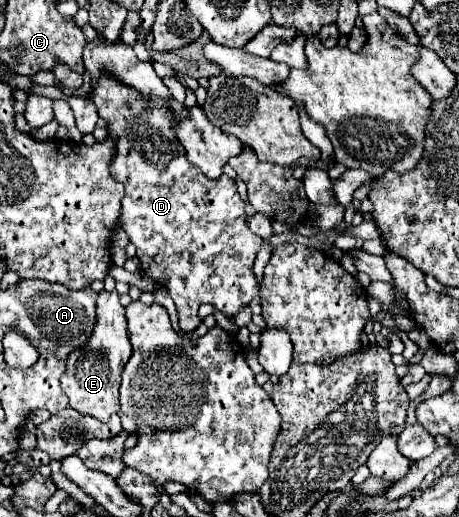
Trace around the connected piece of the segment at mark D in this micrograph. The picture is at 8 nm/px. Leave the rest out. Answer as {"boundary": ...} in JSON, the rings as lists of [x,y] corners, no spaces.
{"boundary":[[[100,77],[96,89],[92,89],[92,101],[98,107],[100,117],[106,119],[110,135],[116,137],[116,157],[110,173],[126,187],[126,195],[122,199],[122,229],[126,231],[130,243],[136,245],[142,273],[154,279],[160,287],[168,289],[176,303],[182,331],[194,331],[198,327],[202,321],[198,317],[198,307],[202,303],[214,305],[214,309],[228,317],[236,315],[238,309],[248,305],[258,293],[252,265],[258,249],[262,247],[262,239],[246,225],[244,201],[238,195],[236,181],[228,175],[208,179],[200,173],[200,169],[188,163],[184,147],[176,141],[176,133],[172,133],[168,107],[144,111],[146,103],[140,101],[140,95],[132,93],[132,89],[124,89],[124,85],[116,85],[110,77]]]}

